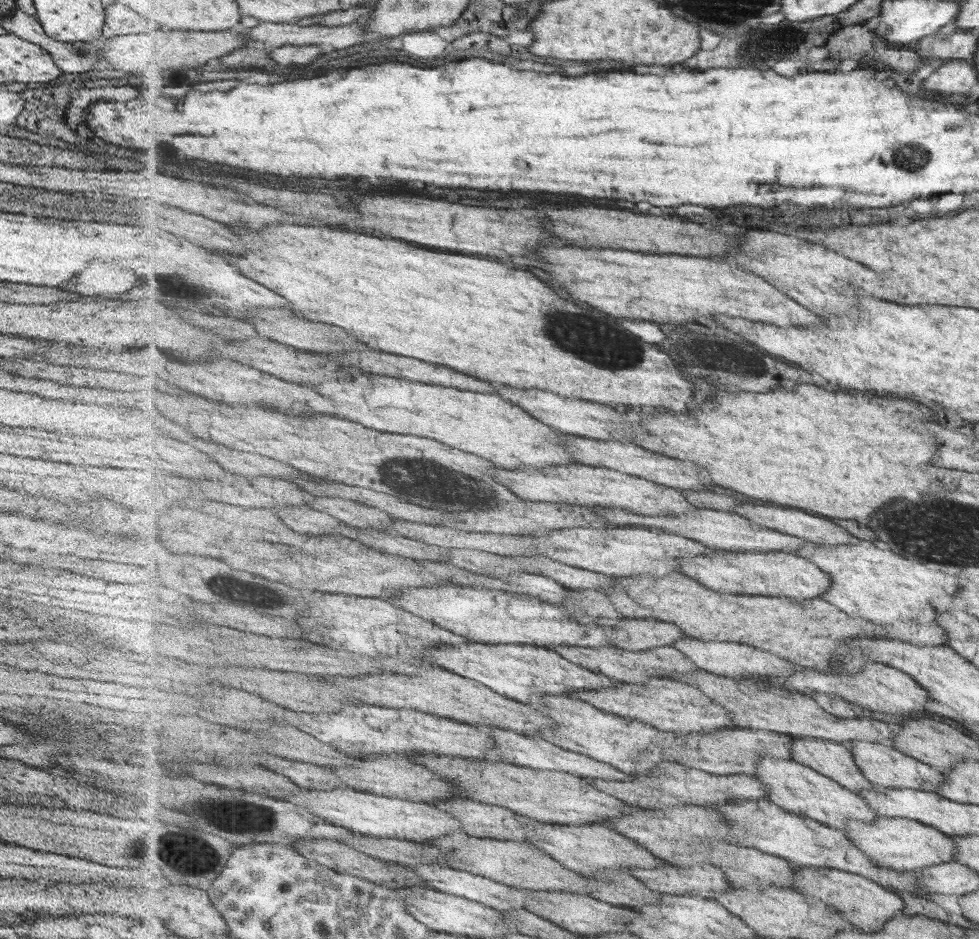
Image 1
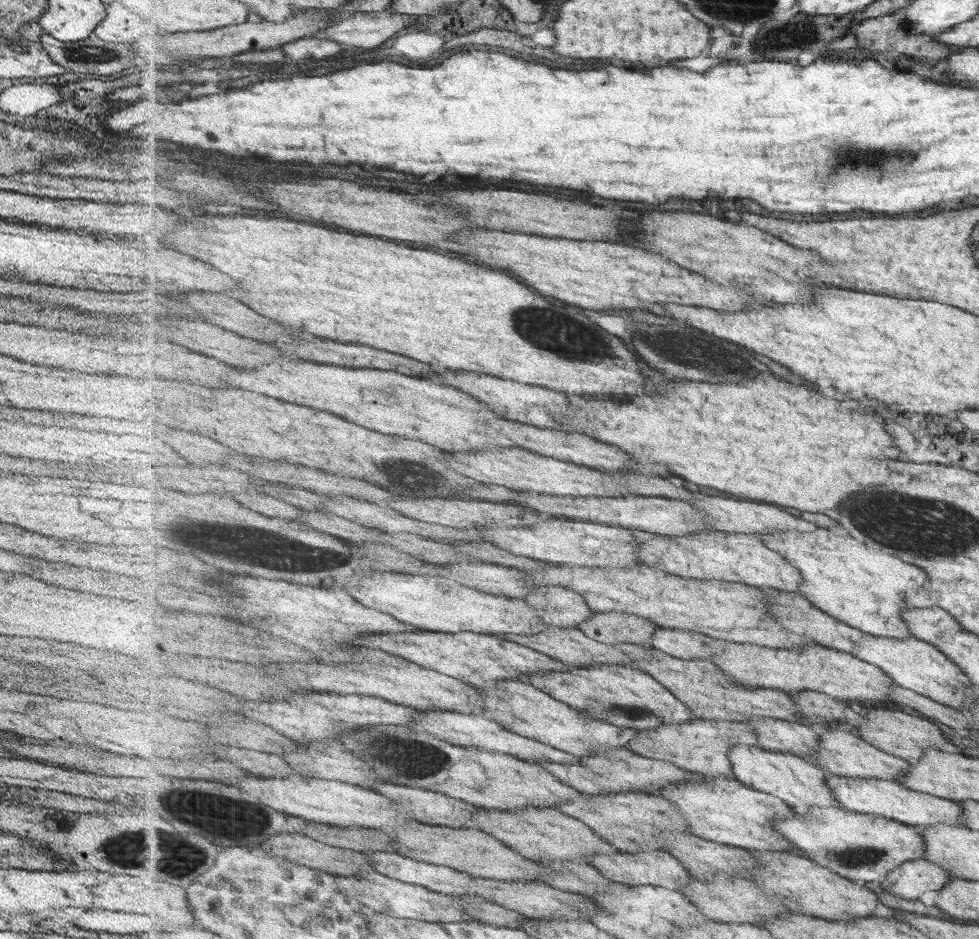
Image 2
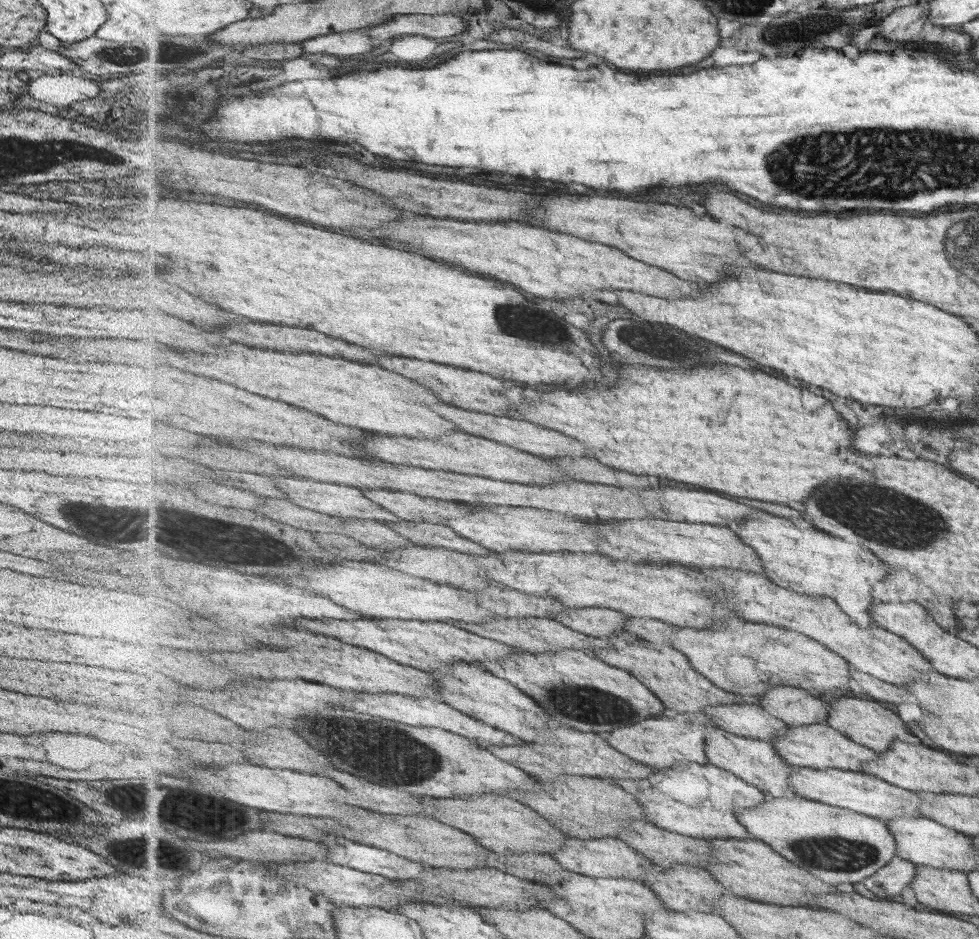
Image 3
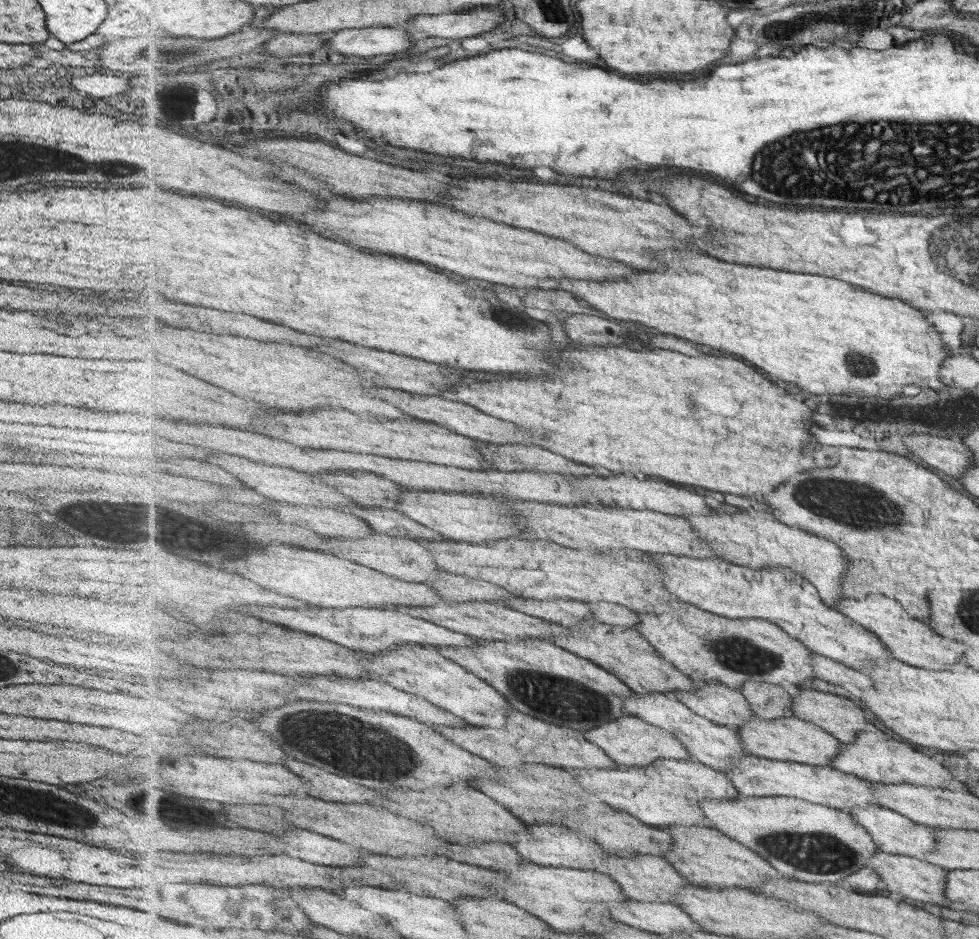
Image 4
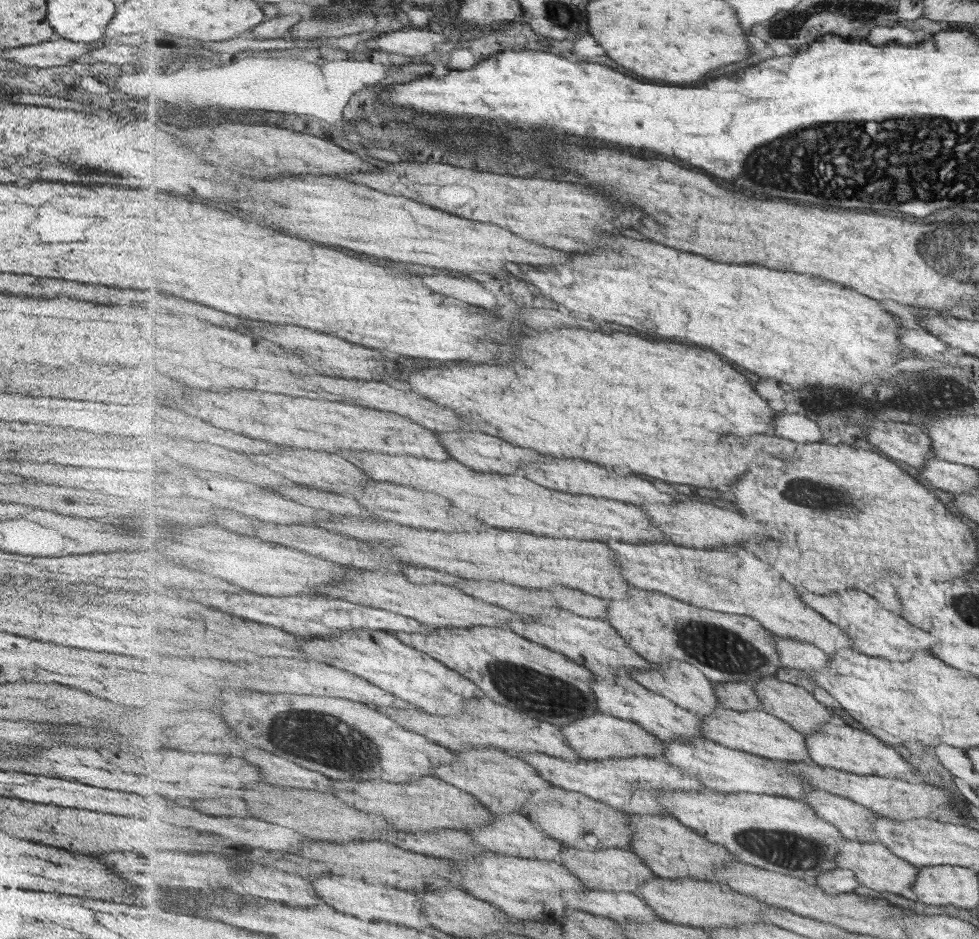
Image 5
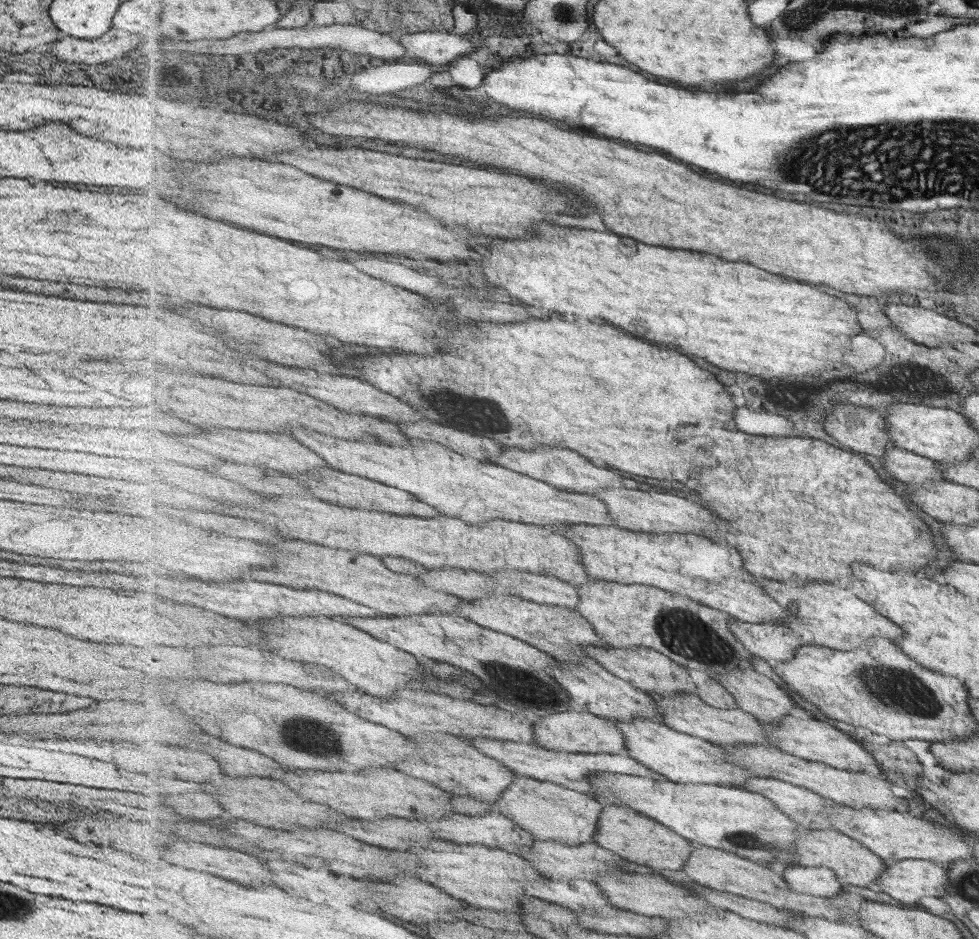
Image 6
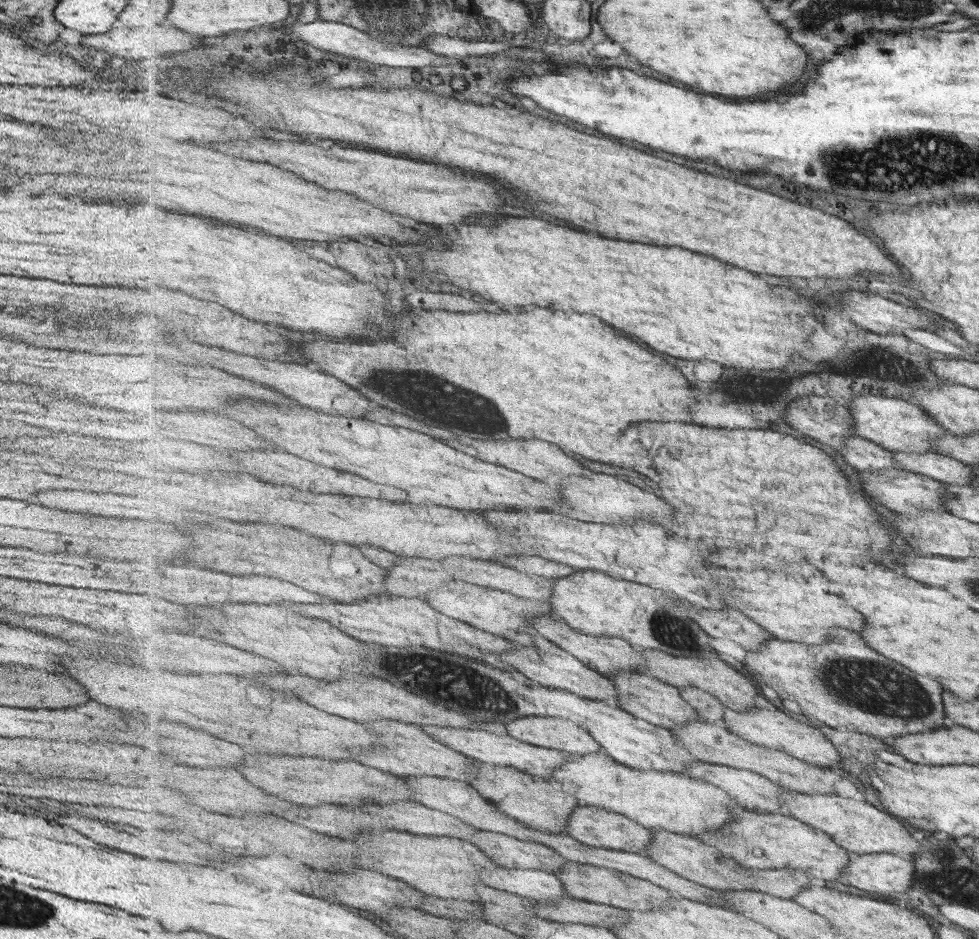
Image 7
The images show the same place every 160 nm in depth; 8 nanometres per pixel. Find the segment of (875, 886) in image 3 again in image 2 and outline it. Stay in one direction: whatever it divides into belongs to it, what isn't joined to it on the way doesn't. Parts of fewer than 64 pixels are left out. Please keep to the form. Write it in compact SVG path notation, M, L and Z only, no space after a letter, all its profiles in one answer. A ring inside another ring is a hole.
M911 860L892 870L881 887L897 896L915 899L923 892L945 888L954 877L950 870L930 860Z

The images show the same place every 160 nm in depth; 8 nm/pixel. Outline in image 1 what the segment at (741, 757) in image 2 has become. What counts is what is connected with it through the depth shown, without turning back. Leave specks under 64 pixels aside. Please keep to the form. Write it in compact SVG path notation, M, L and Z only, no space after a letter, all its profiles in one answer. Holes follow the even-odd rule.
M763 756L757 761L757 771L755 776L768 786L769 800L793 814L810 817L839 830L844 830L852 818L863 822L875 822L881 817L859 793L793 759L781 760Z

